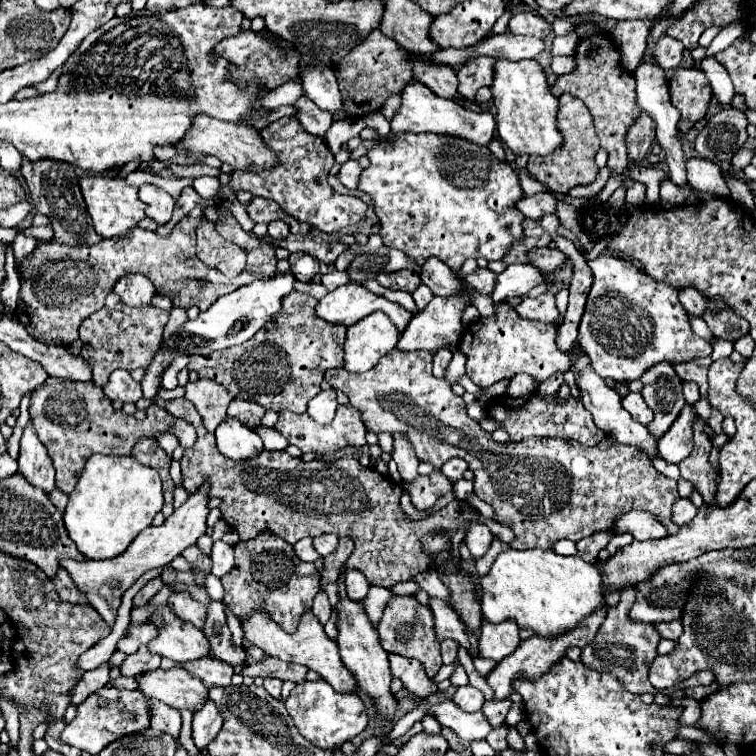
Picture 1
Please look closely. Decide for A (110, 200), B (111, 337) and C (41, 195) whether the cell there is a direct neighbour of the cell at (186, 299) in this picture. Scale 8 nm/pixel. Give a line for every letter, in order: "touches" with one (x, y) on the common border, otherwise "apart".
A: touches (121, 236)
B: touches (86, 318)
C: touches (76, 246)

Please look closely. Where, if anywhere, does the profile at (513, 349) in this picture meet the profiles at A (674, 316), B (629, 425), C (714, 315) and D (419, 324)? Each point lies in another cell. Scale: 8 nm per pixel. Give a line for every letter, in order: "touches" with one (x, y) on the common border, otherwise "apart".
A: touches (582, 346)
B: touches (575, 357)
C: apart
D: touches (460, 337)

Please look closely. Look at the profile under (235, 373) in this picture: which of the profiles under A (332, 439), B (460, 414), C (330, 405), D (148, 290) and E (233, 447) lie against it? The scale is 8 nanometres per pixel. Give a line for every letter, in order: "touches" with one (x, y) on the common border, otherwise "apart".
A: touches (292, 411)
B: touches (330, 369)
C: touches (310, 399)
D: apart
E: apart

